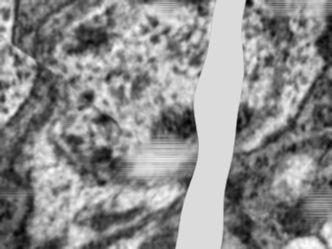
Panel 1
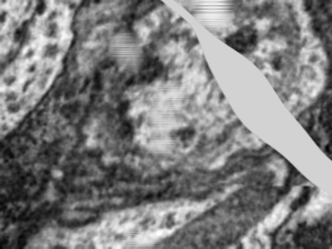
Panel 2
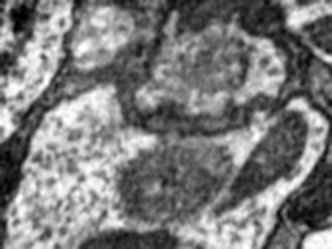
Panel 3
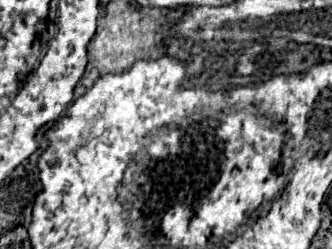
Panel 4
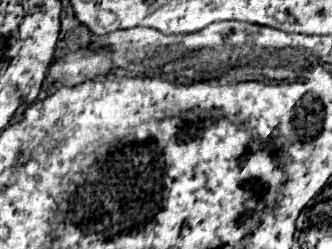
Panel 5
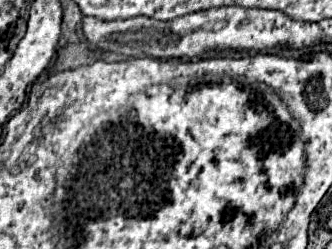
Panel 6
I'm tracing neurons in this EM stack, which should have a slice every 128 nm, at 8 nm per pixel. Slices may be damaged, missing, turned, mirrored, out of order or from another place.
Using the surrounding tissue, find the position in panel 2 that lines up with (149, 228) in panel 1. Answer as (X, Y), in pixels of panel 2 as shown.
(188, 224)

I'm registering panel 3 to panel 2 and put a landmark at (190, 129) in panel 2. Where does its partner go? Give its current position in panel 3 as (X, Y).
(207, 100)

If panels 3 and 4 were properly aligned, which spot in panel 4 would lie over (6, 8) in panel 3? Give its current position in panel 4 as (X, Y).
(28, 18)

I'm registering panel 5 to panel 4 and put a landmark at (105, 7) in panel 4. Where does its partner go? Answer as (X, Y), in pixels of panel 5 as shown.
(72, 28)

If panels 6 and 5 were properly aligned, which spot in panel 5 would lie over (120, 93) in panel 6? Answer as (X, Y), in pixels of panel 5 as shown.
(106, 109)

